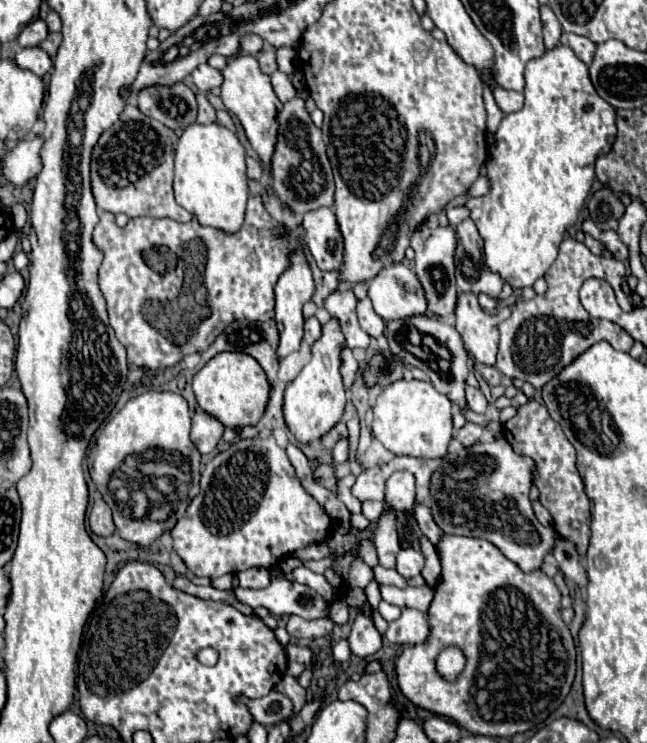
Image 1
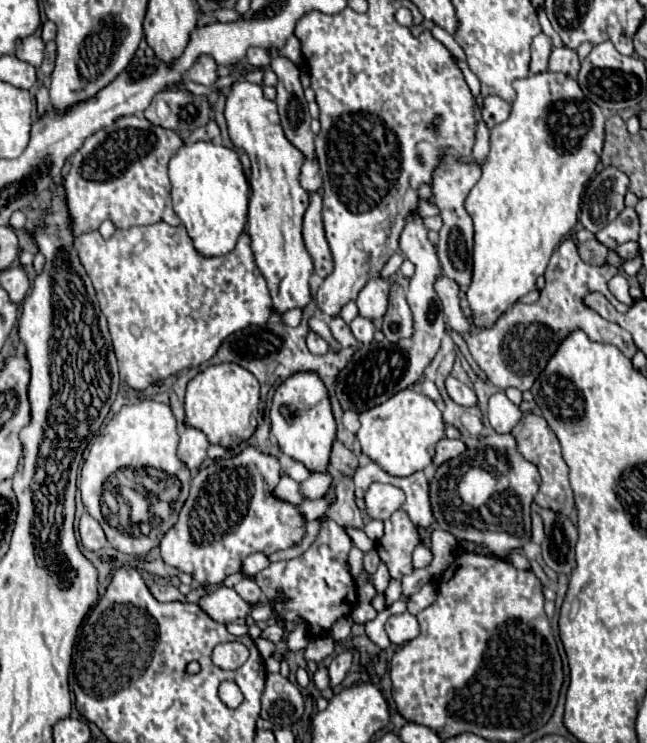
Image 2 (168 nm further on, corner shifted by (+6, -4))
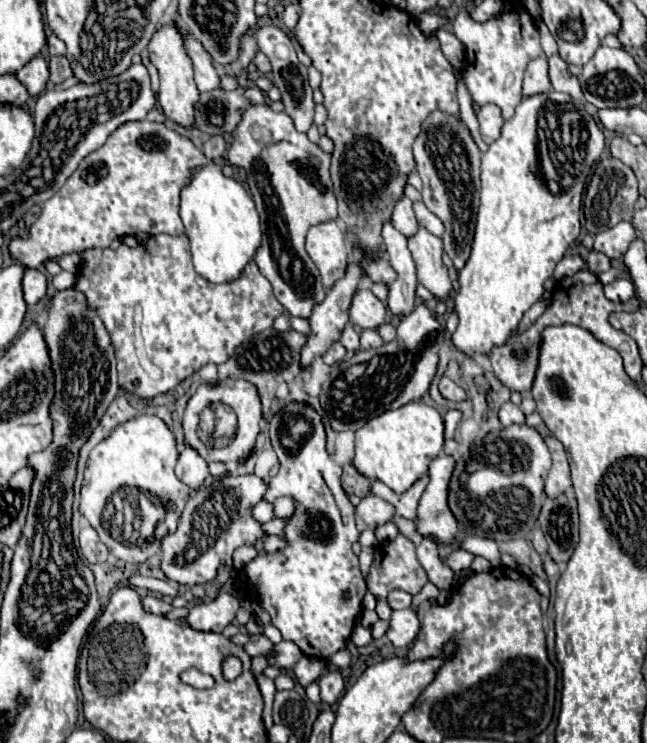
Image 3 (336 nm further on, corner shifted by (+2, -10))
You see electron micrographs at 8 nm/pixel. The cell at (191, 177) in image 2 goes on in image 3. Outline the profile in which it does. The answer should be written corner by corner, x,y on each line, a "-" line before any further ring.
210,162
194,172
190,186
182,190
180,218
190,238
196,272
212,284
234,282
242,276
244,266
254,260
262,242
260,218
252,196
234,178
226,178
218,164

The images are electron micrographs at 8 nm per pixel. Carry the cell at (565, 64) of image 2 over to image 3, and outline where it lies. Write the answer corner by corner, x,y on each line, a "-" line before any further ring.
560,56
548,58
548,76
550,76
552,88
556,92
564,92
564,94
570,94
574,100
582,100
582,90
580,90
578,78
574,78
568,72
568,66

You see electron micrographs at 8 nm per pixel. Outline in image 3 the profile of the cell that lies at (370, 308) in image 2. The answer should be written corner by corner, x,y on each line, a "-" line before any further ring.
356,290
350,304
350,322
360,328
378,328
384,324
386,308
370,290

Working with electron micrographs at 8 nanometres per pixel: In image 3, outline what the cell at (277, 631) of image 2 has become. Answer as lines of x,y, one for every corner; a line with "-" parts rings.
260,634
260,636
250,636
250,640
242,648
246,650
246,654
250,654
254,658
254,656
260,656
260,654
270,652
272,642
264,634

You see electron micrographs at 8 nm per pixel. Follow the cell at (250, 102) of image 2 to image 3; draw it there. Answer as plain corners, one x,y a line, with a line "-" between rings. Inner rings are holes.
266,104
250,106
234,132
234,142
228,148
228,162
250,172
250,180
246,182
262,220
262,246
256,252
256,264
262,276
266,276
266,280
272,284
274,296
288,314
308,318
314,304
320,304
326,292
320,282
318,268
306,254
304,238
312,226
326,220
336,220
336,196
334,192
322,192
322,184
310,184
306,176
298,176
294,160
314,164
314,168
322,172
322,180
330,176
330,154
326,154
318,144
310,142
304,132
298,132
286,112
272,112
-
254,168
264,168
268,174
268,184
258,184

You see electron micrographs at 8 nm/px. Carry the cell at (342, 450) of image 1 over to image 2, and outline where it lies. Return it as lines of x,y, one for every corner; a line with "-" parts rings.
314,472
308,480
304,480
300,484
300,492
310,498
310,500
316,500
316,498
322,498
328,488
332,486
332,474
330,472

